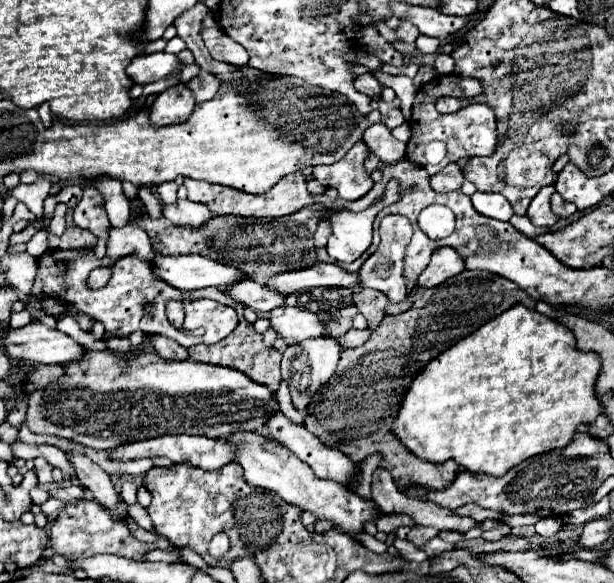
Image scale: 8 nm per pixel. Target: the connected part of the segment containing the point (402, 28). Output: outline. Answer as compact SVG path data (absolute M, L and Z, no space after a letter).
M401 22L401 24L397 26L395 34L397 34L397 38L399 38L401 42L405 42L405 44L413 44L415 38L419 36L419 30L417 30L411 22Z

